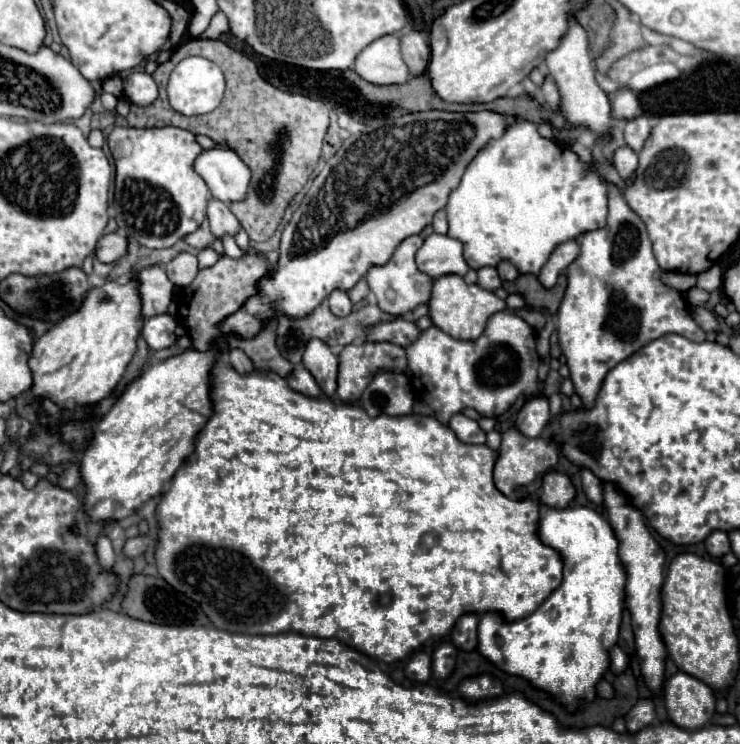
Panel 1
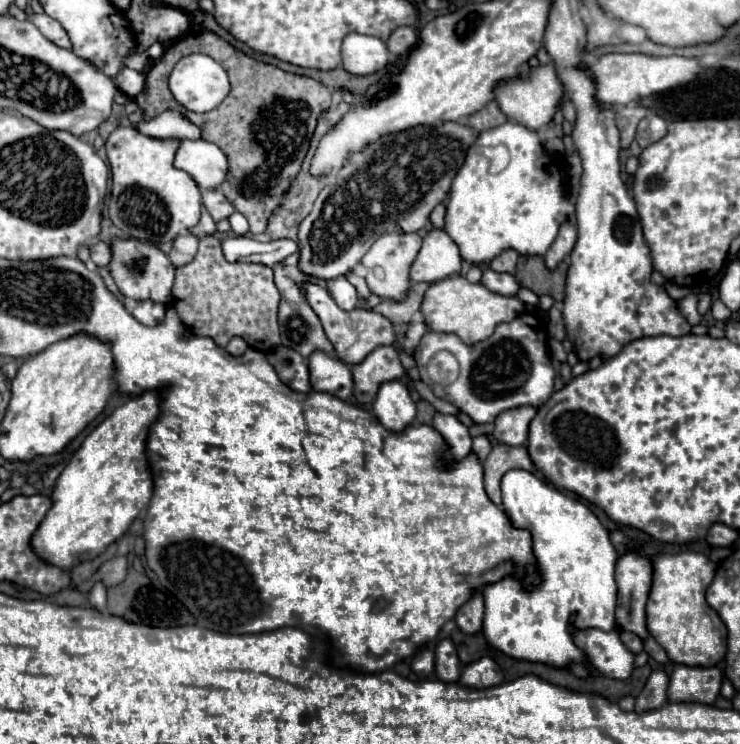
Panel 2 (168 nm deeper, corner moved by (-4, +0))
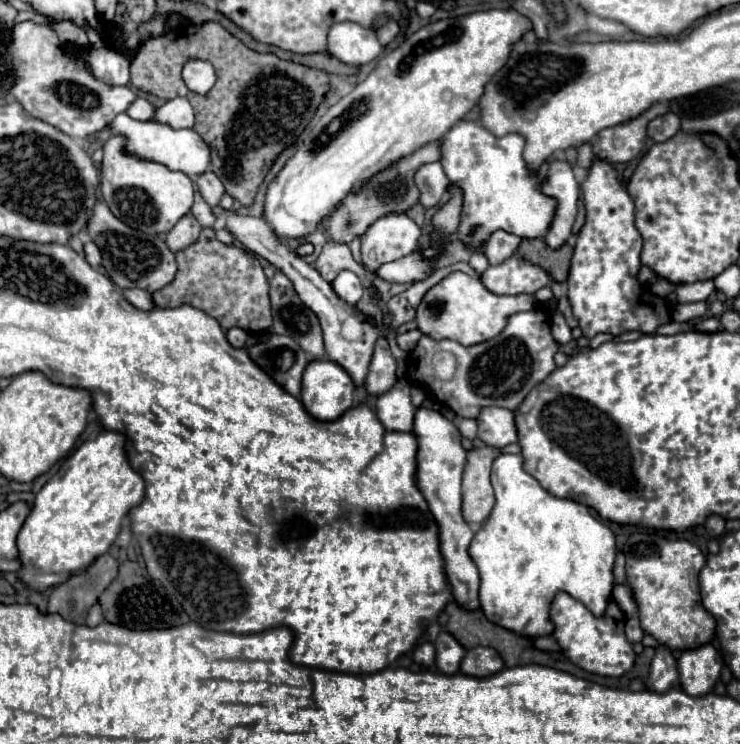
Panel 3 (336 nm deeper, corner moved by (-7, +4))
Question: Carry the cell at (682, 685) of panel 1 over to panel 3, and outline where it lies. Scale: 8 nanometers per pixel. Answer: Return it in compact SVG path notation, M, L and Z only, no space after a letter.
M712 644L696 650L684 650L678 658L680 688L686 694L700 696L712 692L722 670L722 656Z

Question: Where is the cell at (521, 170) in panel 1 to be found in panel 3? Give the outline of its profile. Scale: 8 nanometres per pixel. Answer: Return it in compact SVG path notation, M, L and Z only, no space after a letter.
M468 120L458 122L442 140L442 168L450 184L462 192L462 214L458 228L458 238L462 244L482 248L488 236L496 230L528 240L548 234L558 202L540 190L538 172L530 170L522 158L524 144L524 138L516 132L498 138L480 122Z

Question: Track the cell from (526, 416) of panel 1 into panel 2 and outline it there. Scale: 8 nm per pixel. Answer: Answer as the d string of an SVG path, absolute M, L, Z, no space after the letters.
M521 406L517 410L505 410L505 414L499 414L495 418L493 436L501 444L509 446L523 446L527 442L527 430L531 418L537 414L535 408Z

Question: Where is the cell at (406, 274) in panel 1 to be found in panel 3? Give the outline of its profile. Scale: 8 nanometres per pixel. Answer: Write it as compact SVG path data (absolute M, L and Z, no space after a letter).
M388 214L376 220L362 238L362 260L368 272L412 254L420 246L422 230L406 214Z

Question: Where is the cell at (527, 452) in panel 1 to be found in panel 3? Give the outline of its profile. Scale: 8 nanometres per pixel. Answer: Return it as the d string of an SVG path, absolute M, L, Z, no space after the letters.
M520 444L504 448L480 446L468 452L466 470L462 476L462 516L468 524L476 526L484 522L494 508L494 488L490 482L492 464L502 454L520 454Z

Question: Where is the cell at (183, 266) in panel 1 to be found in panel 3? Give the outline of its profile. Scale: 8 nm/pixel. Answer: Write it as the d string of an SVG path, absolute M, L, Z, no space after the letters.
M192 214L184 216L166 236L166 244L172 252L180 252L184 248L188 248L192 242L196 242L196 238L200 236L202 226L196 222L196 218Z

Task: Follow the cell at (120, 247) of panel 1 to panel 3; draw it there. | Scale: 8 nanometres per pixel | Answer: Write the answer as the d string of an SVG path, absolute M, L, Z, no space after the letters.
M88 242L84 244L84 254L86 254L86 260L92 268L100 268L102 264L102 254L100 254L100 248L94 244L94 242Z

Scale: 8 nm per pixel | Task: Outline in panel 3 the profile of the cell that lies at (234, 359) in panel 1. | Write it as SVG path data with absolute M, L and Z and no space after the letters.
M232 328L232 330L226 332L226 338L228 338L228 342L230 342L234 348L242 348L244 342L246 342L246 338L248 338L248 332L242 330L242 328Z

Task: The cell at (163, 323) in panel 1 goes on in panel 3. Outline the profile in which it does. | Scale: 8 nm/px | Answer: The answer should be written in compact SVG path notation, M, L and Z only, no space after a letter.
M132 288L132 290L124 290L124 296L128 298L128 302L132 302L138 310L154 310L156 304L152 300L152 294L142 290L142 288Z

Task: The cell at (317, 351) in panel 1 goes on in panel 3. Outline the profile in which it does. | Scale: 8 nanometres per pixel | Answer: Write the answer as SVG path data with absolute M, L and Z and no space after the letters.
M312 360L302 378L302 404L320 420L336 420L352 406L354 382L350 374L332 360Z

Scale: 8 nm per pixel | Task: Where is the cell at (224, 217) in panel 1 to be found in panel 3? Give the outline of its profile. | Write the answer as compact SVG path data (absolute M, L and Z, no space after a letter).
M204 172L198 178L198 192L202 194L202 198L210 204L210 206L218 206L218 202L224 196L224 184L216 178L214 172Z

